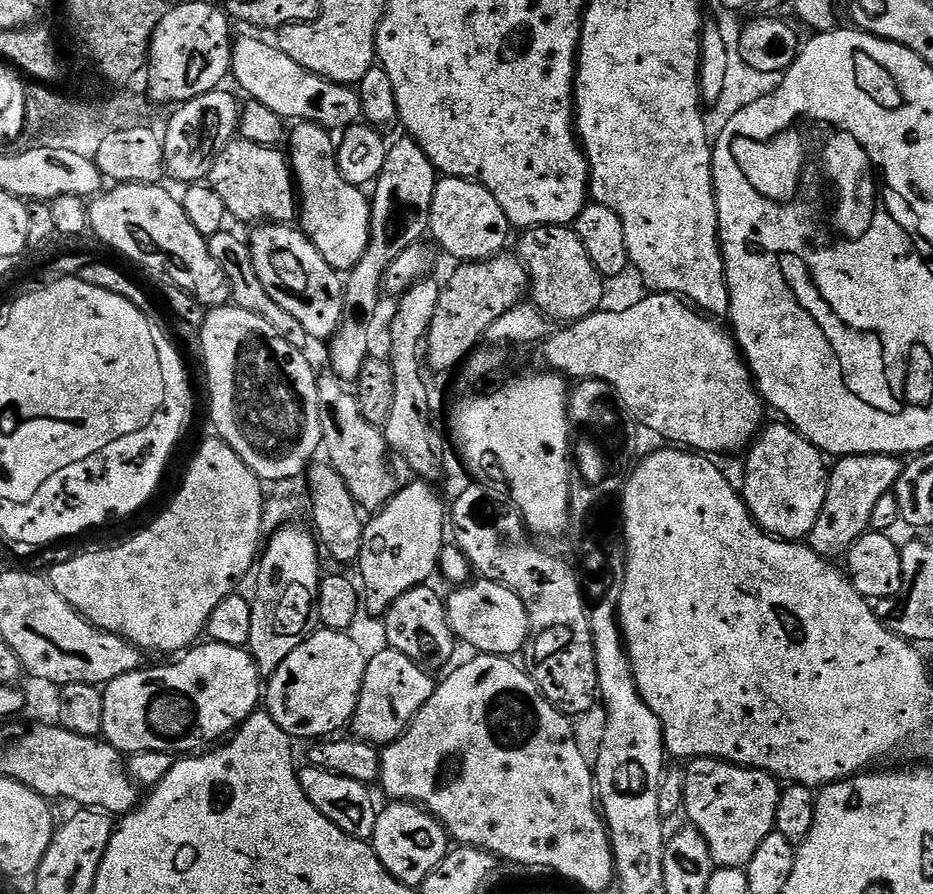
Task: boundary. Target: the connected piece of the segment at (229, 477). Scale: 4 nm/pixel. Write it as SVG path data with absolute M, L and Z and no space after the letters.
M211 439L193 454L184 485L177 490L172 505L149 528L142 529L117 548L72 556L46 572L53 590L85 620L104 632L129 640L145 653L180 654L193 647L205 635L208 619L218 604L239 589L236 587L240 579L257 567L262 552L265 485L225 440Z

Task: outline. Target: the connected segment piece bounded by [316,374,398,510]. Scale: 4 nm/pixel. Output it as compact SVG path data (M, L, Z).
M317 375L318 386L318 418L322 418L323 451L328 451L327 459L342 474L350 494L355 498L361 509L379 510L398 490L396 476L388 465L390 449L388 440L377 425L366 422L362 414L357 393L352 392L335 375Z

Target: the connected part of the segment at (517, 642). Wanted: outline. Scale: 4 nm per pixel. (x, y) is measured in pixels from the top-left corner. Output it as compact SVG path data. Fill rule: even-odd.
M483 578L469 582L447 593L446 607L457 641L464 643L465 640L470 647L476 648L472 650L477 653L512 658L517 655L515 652L523 653L529 643L532 623L528 621L526 606L522 598L518 598L518 594L514 594L514 590L505 584L495 584Z

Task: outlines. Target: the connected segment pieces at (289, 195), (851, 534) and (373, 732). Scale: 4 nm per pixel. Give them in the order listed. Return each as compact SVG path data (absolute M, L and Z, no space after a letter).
M237 138L220 152L210 177L212 189L226 202L226 210L234 221L245 220L248 226L257 222L291 225L298 216L298 187L292 175L290 160L276 148L258 146Z
M846 456L837 459L831 465L828 474L826 502L822 502L822 514L818 514L818 522L814 522L814 530L806 538L809 548L822 557L843 557L858 542L858 538L872 527L870 514L874 514L874 506L882 499L882 494L893 491L898 478L904 473L905 461L899 456Z
M381 647L381 652L368 656L360 701L350 721L351 735L367 744L387 746L407 732L413 720L436 693L437 681L431 680L429 669L416 664L397 648Z

